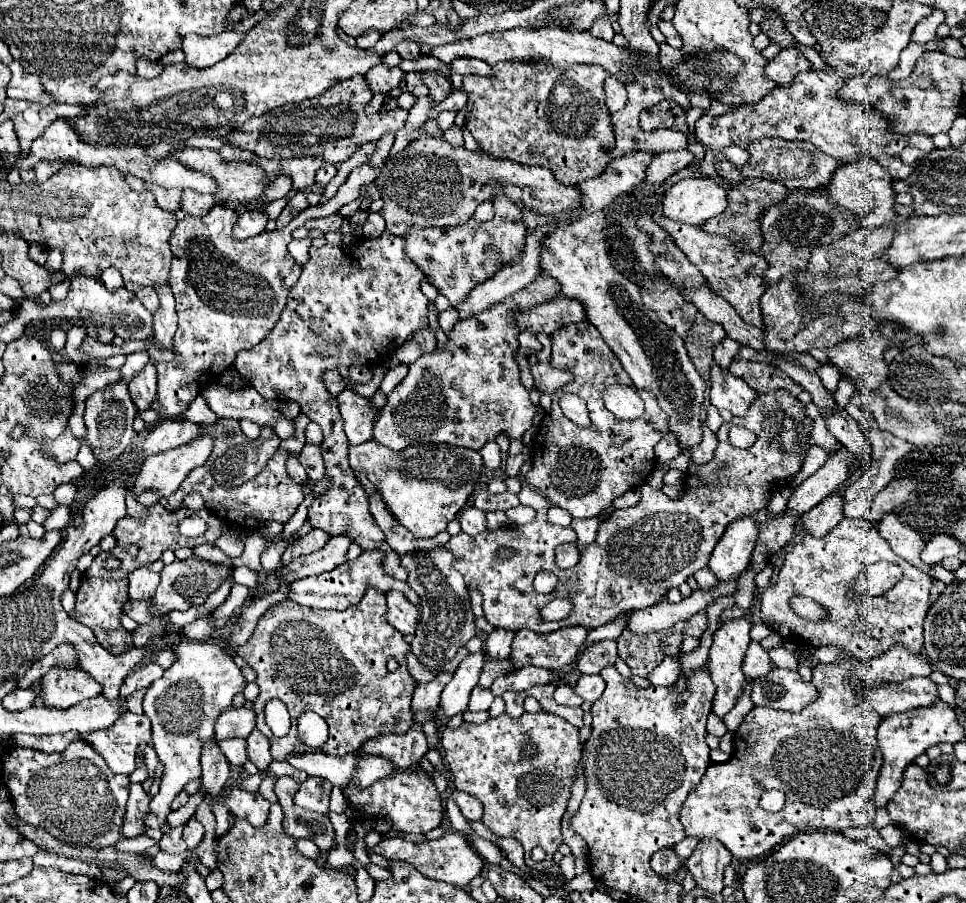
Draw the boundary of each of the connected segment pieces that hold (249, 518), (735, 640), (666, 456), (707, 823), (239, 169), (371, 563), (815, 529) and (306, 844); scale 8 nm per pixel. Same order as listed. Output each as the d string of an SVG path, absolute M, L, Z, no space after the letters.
M217 444L217 446L213 448L211 456L207 458L207 462L205 462L201 468L191 470L191 474L189 474L187 480L179 486L179 490L177 490L175 494L171 494L171 498L167 498L167 500L169 500L169 506L171 506L173 510L185 508L183 500L185 500L189 494L197 492L197 494L203 496L205 508L207 508L211 514L215 514L217 518L221 518L221 522L225 522L227 526L237 526L237 528L241 528L241 530L245 530L245 532L255 532L261 524L271 522L271 520L275 520L275 522L279 522L279 524L285 524L285 522L293 516L293 512L297 510L297 506L303 502L303 496L305 496L305 494L303 494L303 484L295 482L295 480L287 474L287 470L285 470L287 450L277 448L275 454L269 458L267 466L265 466L253 480L249 480L249 482L245 482L245 484L241 484L241 486L237 486L237 488L227 488L227 486L223 486L223 484L217 484L217 480L213 478L213 472L211 472L211 470L213 470L215 460L219 458L219 454L223 454L223 448L219 448L219 444Z
M741 618L741 620L725 620L717 632L713 634L713 646L709 650L709 674L717 686L717 692L715 692L715 698L713 698L713 712L717 716L725 716L733 706L735 706L735 700L737 696L741 694L743 690L743 682L745 682L745 676L741 672L741 662L743 662L743 656L735 656L735 654L745 654L751 638L749 638L749 630L751 630L751 622L747 618Z
M667 434L655 446L655 456L657 456L657 462L661 462L661 464L675 458L675 456L679 456L679 454L681 454L681 450L679 450L679 446L675 446L675 438L671 438L671 434Z
M891 646L885 654L873 658L873 660L865 660L865 662L833 662L833 664L817 664L813 666L813 684L815 688L819 690L819 698L815 702L811 702L809 706L805 706L801 712L783 712L783 710L769 710L769 708L753 708L741 722L741 726L735 730L733 738L735 738L735 752L731 756L729 762L725 764L709 764L701 784L697 790L691 792L691 798L687 798L687 802L683 804L683 810L681 810L681 824L685 826L685 834L687 836L693 836L693 838L715 838L719 840L731 854L733 858L759 858L763 852L771 850L773 846L781 844L783 840L795 836L798 832L811 832L821 830L841 830L841 828L849 828L849 826L869 826L875 818L875 810L871 808L871 794L873 794L873 788L875 788L875 782L877 782L877 774L879 774L879 768L881 768L881 752L879 752L879 746L877 746L877 728L879 728L879 714L875 714L875 710L871 710L867 706L867 702L863 698L859 698L855 694L855 690L851 690L847 678L849 676L861 676L865 680L879 680L879 682L901 682L905 678L911 678L911 676L929 676L933 670L931 670L931 664L929 660L923 656L923 654L915 654L911 652L909 648L905 646Z
M183 148L179 152L171 152L187 166L195 170L203 170L211 174L219 182L219 198L221 202L227 198L247 202L265 194L269 188L269 178L263 168L253 166L249 162L225 162L217 150L207 148Z
M363 550L361 556L357 560L349 560L345 564L339 564L337 568L317 574L317 576L309 576L303 580L295 580L291 584L291 594L289 600L295 600L297 604L303 606L311 606L311 608L327 608L327 610L347 610L349 606L355 606L361 602L361 598L365 596L365 592L369 588L375 588L379 592L389 592L389 590L399 590L411 604L419 604L419 596L415 594L415 590L411 590L407 586L407 582L403 580L395 580L393 576L389 576L383 568L383 560L385 554L381 550Z
M829 494L827 498L823 498L821 504L817 504L813 510L809 510L809 514L805 514L803 526L815 534L815 536L823 536L827 534L833 526L837 526L843 520L843 496L841 494Z
M301 838L301 840L297 840L297 848L299 848L299 852L305 854L307 858L317 858L317 856L319 856L319 848L317 848L315 842L309 840L309 838Z

